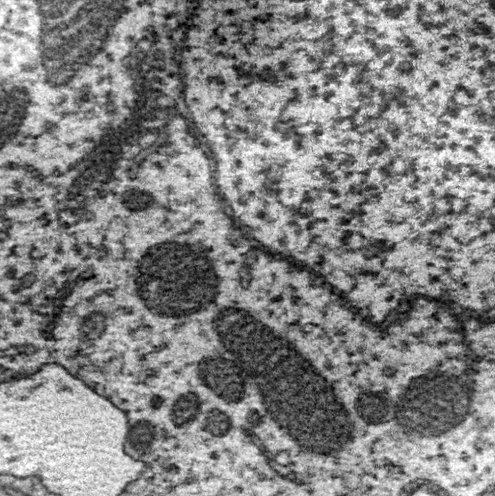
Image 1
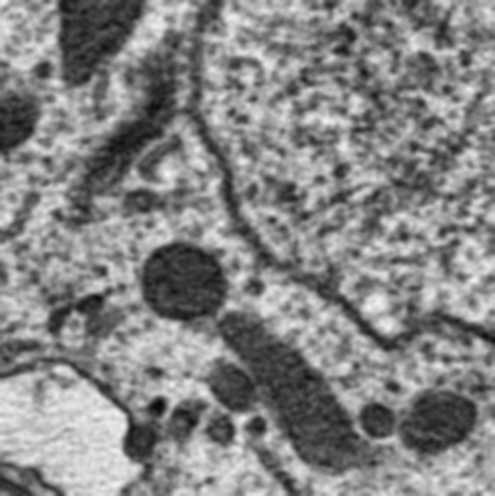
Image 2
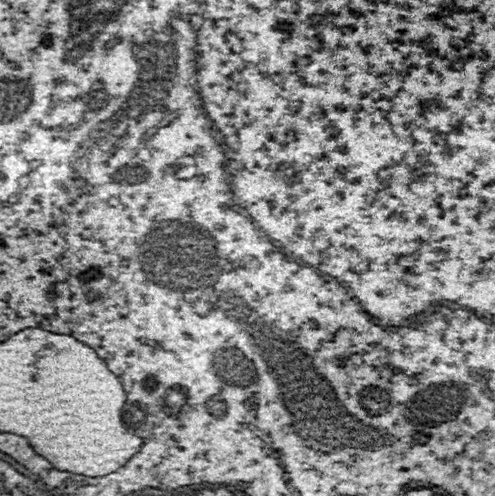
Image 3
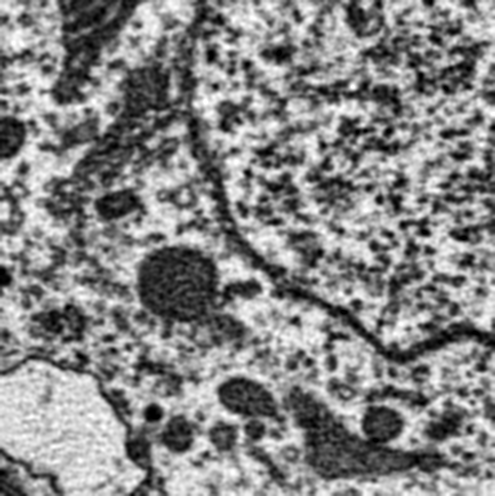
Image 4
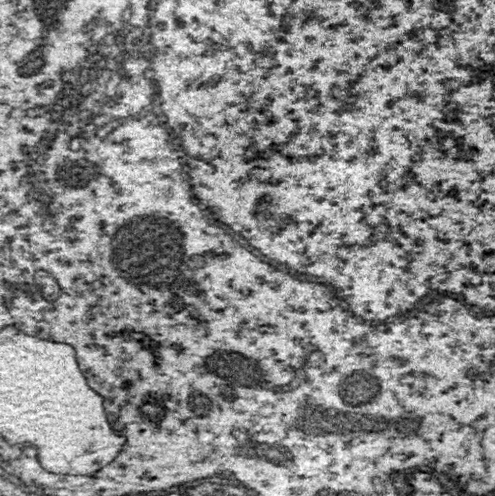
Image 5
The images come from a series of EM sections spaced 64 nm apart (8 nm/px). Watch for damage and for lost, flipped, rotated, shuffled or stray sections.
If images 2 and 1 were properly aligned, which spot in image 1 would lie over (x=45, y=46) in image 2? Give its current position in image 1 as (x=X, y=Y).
(x=24, y=52)

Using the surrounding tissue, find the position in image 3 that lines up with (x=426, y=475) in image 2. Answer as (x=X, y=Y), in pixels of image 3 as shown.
(x=420, y=454)

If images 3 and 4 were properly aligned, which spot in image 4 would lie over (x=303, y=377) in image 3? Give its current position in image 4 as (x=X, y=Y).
(x=307, y=401)

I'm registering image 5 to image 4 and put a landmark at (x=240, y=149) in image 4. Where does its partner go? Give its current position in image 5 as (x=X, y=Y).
(x=210, y=114)

